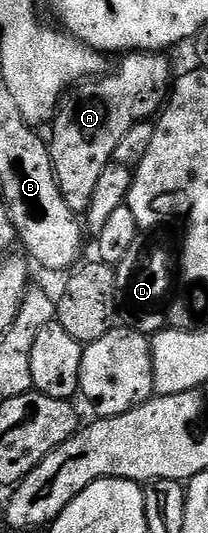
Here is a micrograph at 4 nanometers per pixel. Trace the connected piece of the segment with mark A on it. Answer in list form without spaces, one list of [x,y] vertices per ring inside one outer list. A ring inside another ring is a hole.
[[[161,52],[126,53],[117,66],[117,74],[109,72],[82,81],[62,94],[51,123],[51,153],[57,183],[73,211],[88,211],[95,184],[99,184],[103,168],[113,161],[122,134],[126,134],[134,122],[152,119],[162,109],[171,90],[169,62],[165,57]]]

